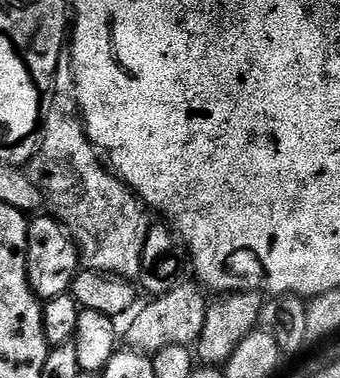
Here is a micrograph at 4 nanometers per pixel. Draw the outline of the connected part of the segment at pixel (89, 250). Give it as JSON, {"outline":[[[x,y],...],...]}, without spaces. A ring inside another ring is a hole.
{"outline":[[[69,86],[57,87],[53,88],[54,96],[44,103],[38,151],[29,161],[28,174],[41,192],[45,210],[65,227],[70,240],[78,246],[85,270],[137,280],[151,216],[128,184],[107,170],[104,163],[102,168],[99,152],[86,135],[73,90]]]}

